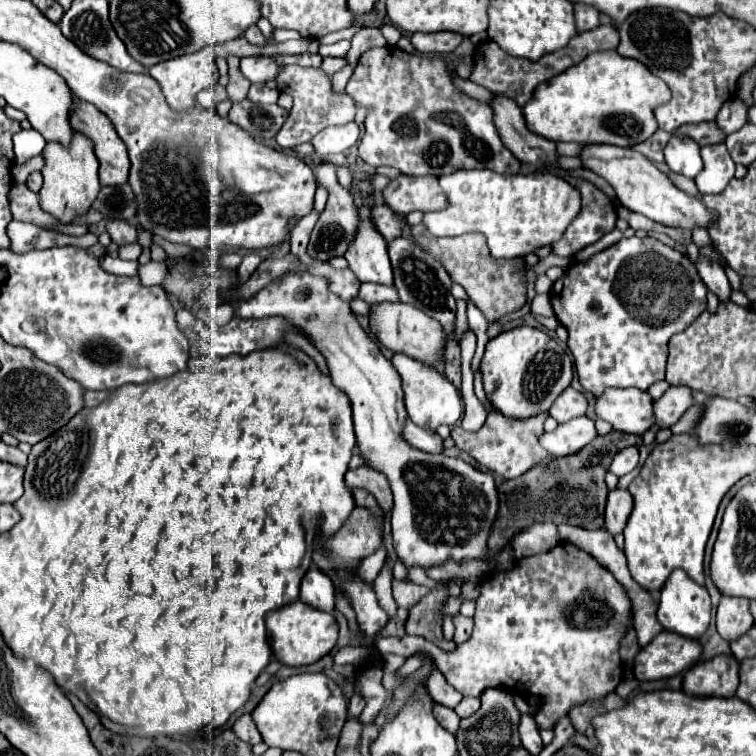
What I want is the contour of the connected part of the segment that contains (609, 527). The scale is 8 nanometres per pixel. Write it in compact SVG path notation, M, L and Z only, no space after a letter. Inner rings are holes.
M614 489L608 495L608 503L606 503L606 531L610 531L610 535L618 535L624 531L626 521L630 517L632 511L632 495L628 491L620 491Z

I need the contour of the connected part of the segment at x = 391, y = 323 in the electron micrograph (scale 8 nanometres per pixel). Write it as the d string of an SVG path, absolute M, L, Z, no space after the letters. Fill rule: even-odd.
M398 301L398 303L382 303L378 307L370 307L368 321L370 321L370 331L390 351L402 351L402 353L412 355L414 359L418 359L418 361L422 361L422 363L426 363L430 367L436 361L440 361L438 351L440 351L442 341L444 341L442 327L440 327L440 323L436 319L428 317L420 309L410 307L410 305L402 303L402 301Z

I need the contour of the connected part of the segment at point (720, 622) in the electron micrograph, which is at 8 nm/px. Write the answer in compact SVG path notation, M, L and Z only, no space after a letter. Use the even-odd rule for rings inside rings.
M722 597L718 611L716 611L716 627L722 639L734 641L742 637L750 627L754 625L754 619L750 615L750 605L746 599L738 597Z

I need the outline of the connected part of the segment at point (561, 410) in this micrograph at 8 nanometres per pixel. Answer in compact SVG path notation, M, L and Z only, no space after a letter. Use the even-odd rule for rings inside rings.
M568 387L566 391L560 393L560 397L554 401L554 405L550 407L550 415L558 421L558 423L566 423L572 417L580 417L584 415L588 409L588 401L584 397L584 393Z

